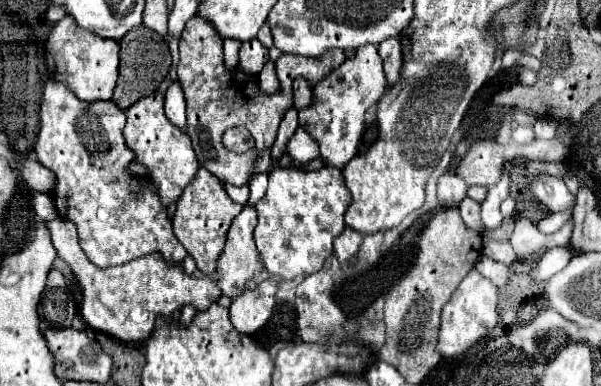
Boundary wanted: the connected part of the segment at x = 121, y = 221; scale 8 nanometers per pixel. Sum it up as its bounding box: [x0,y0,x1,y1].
[34,80,188,268]

